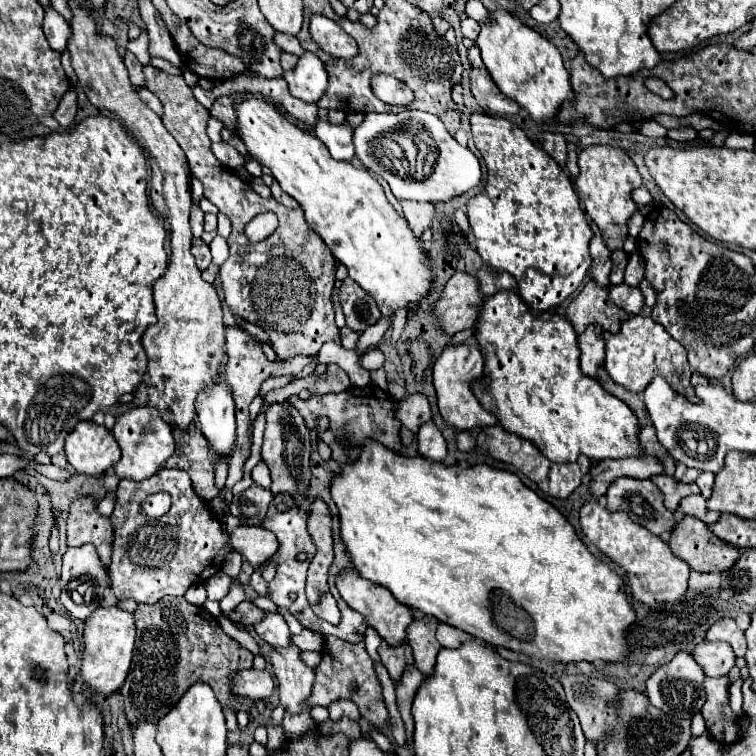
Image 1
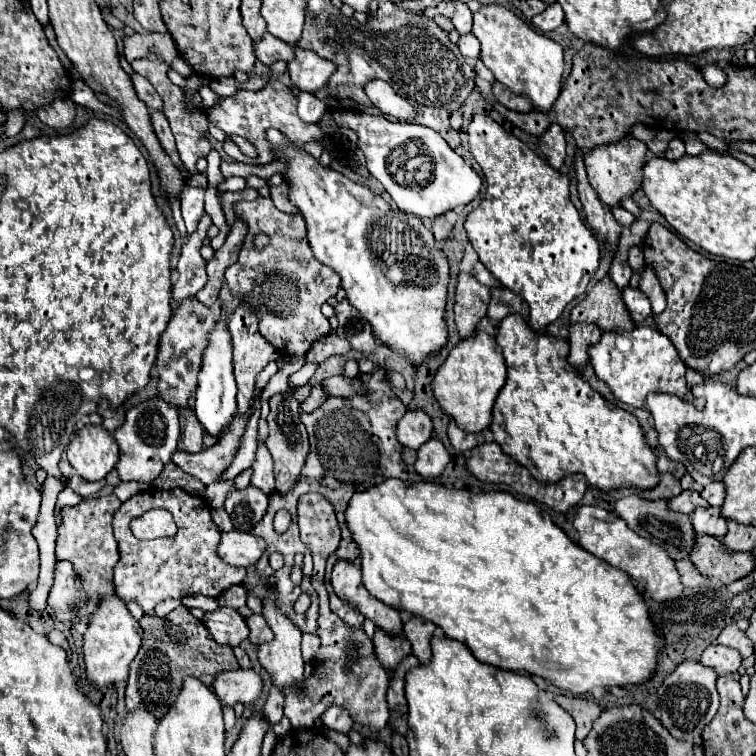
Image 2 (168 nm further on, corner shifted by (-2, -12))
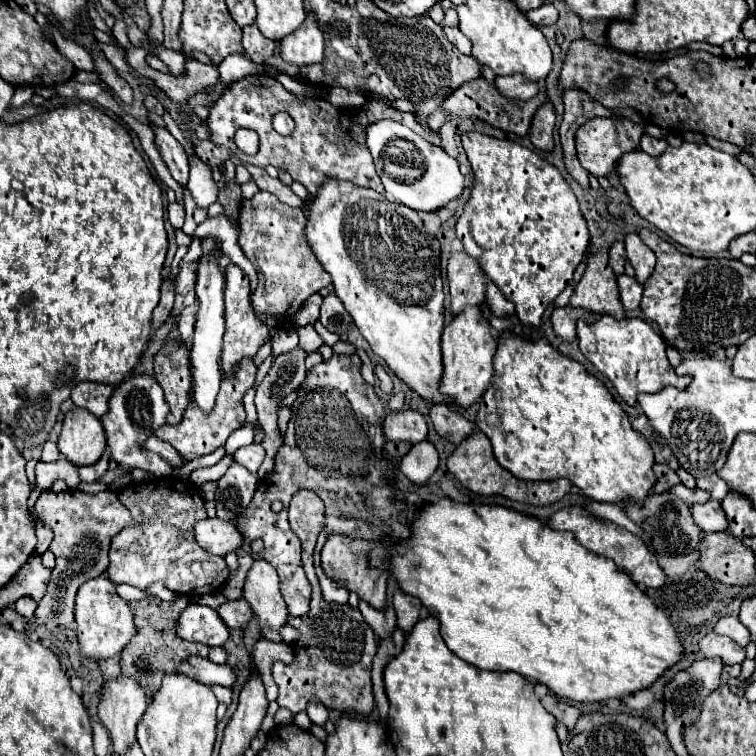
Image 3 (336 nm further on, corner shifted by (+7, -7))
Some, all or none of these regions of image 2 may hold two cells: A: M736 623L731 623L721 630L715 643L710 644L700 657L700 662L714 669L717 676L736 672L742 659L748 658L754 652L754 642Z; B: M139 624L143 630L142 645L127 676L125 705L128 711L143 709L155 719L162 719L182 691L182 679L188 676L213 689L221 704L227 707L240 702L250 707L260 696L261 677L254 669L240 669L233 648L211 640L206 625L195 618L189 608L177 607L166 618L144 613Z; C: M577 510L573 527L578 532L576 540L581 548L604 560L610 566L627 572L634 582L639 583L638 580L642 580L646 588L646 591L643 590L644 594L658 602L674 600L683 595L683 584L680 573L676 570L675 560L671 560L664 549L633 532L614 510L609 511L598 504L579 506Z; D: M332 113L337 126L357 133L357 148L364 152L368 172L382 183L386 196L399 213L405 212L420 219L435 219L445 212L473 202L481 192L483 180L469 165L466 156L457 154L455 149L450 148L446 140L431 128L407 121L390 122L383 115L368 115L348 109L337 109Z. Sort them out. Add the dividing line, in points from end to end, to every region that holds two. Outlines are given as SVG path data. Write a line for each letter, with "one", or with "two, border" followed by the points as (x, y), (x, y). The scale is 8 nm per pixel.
A: two, border (715, 643), (733, 647), (743, 657)
B: two, border (239, 667), (221, 671), (212, 680), (211, 685), (213, 688)
C: one
D: one

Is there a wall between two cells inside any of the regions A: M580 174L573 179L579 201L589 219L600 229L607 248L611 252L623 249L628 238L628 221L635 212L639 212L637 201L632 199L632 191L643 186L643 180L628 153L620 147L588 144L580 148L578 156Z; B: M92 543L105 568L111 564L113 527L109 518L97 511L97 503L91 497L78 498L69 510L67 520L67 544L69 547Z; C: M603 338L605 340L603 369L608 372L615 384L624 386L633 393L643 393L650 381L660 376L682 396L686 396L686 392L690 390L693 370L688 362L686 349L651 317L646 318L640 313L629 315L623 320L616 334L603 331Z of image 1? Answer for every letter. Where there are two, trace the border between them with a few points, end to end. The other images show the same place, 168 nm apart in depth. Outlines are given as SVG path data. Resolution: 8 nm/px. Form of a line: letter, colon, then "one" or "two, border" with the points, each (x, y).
A: one
B: one
C: one

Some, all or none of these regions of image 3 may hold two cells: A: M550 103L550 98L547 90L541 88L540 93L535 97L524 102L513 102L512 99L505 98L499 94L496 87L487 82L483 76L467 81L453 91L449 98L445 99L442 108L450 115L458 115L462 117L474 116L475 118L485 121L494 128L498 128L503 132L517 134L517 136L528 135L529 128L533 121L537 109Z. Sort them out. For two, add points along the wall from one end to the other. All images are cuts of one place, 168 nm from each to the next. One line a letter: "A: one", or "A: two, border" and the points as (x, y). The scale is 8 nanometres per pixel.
A: one

